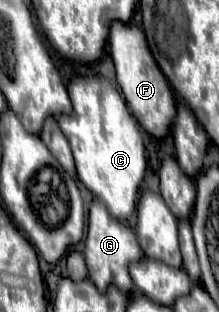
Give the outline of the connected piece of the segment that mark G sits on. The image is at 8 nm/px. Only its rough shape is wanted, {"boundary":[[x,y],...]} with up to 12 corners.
{"boundary":[[101,201],[89,207],[83,255],[101,293],[135,287],[129,265],[141,261],[131,227]]}

